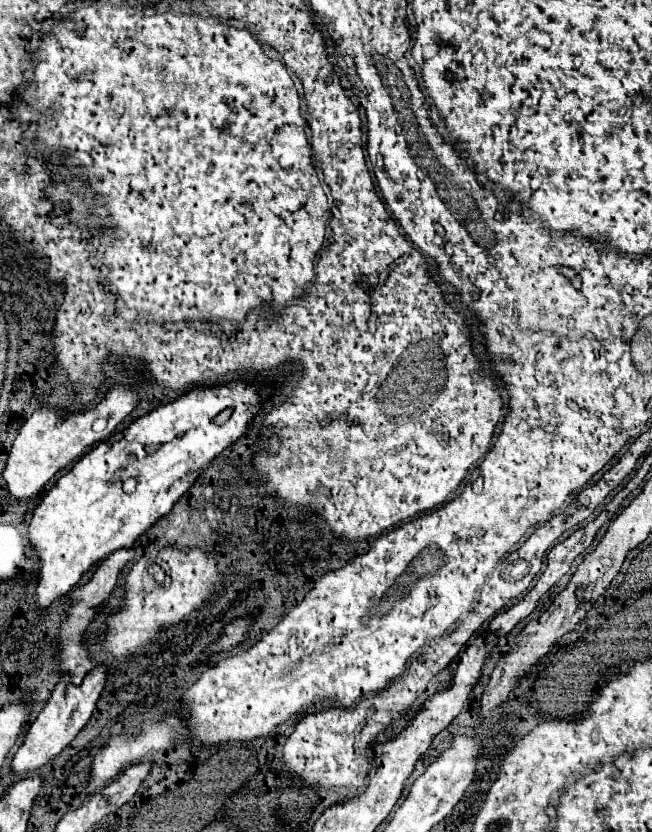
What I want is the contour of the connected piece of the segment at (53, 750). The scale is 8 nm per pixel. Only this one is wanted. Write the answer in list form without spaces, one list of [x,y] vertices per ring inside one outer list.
[[[96,667],[92,669],[80,687],[76,685],[70,685],[70,679],[68,675],[62,677],[56,685],[56,689],[52,691],[52,697],[48,699],[48,703],[44,705],[44,709],[40,711],[38,719],[30,725],[28,733],[24,735],[24,741],[18,749],[18,753],[14,755],[12,763],[10,763],[10,769],[14,775],[18,777],[24,777],[26,773],[30,771],[38,771],[42,769],[50,759],[54,759],[76,735],[78,731],[86,725],[86,721],[90,719],[94,707],[96,707],[96,701],[104,689],[104,683],[106,683],[106,667]]]

